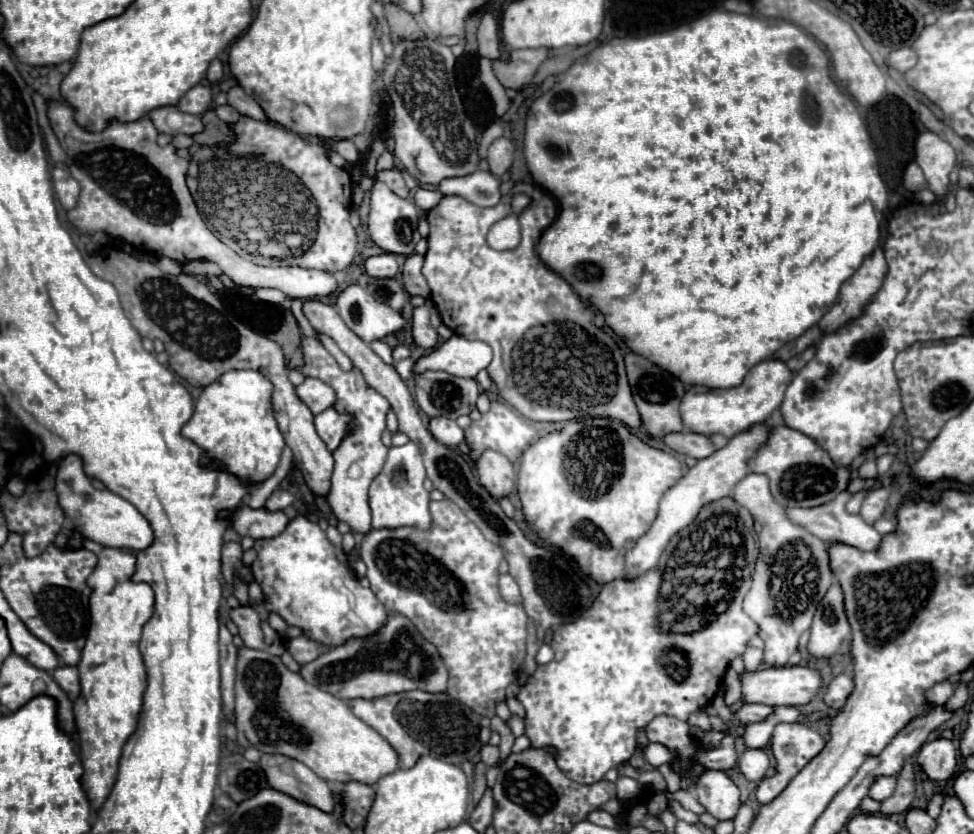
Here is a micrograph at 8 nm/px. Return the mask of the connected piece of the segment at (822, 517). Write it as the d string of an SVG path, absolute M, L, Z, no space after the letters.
M850 492L838 494L832 502L824 504L824 506L816 506L816 508L786 508L788 516L794 524L804 526L808 532L812 532L814 536L818 536L820 540L828 542L828 544L846 544L846 546L856 546L858 550L878 550L880 548L880 534L874 530L874 526L866 524L860 516L856 514L848 514L846 512L846 502L852 498Z

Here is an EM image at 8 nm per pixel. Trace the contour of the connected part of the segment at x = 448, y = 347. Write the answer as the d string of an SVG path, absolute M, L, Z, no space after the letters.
M452 336L442 346L434 348L428 356L416 362L416 372L426 370L446 370L454 376L476 378L480 370L486 370L492 362L492 348L480 340L466 340L462 336Z

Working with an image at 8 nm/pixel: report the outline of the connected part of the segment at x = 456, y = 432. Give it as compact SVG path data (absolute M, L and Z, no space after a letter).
M432 418L430 432L432 436L442 442L444 446L458 446L460 444L460 426L448 418Z

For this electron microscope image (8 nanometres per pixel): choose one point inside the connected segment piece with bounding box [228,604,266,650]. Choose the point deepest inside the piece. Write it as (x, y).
(246, 618)

